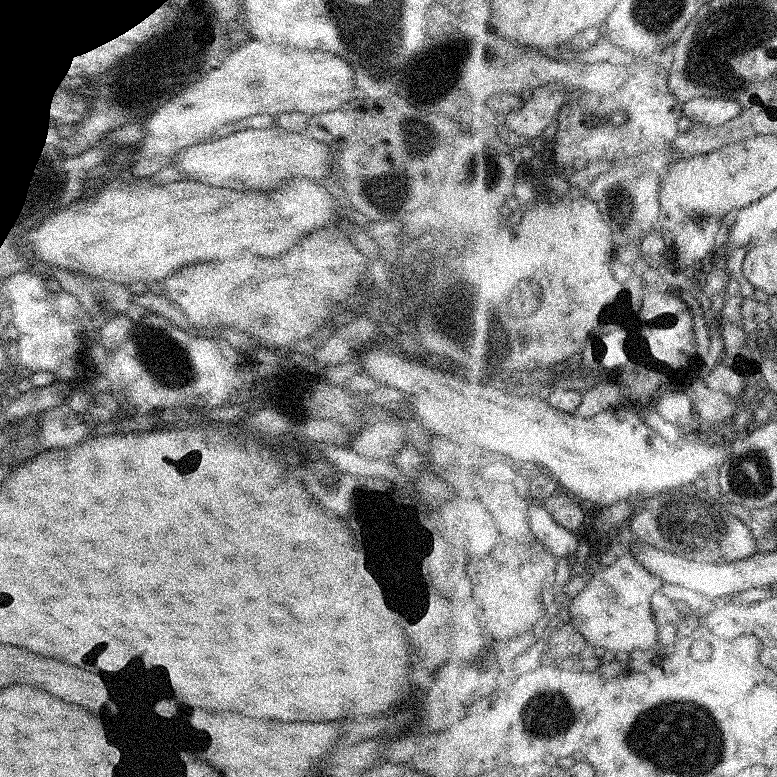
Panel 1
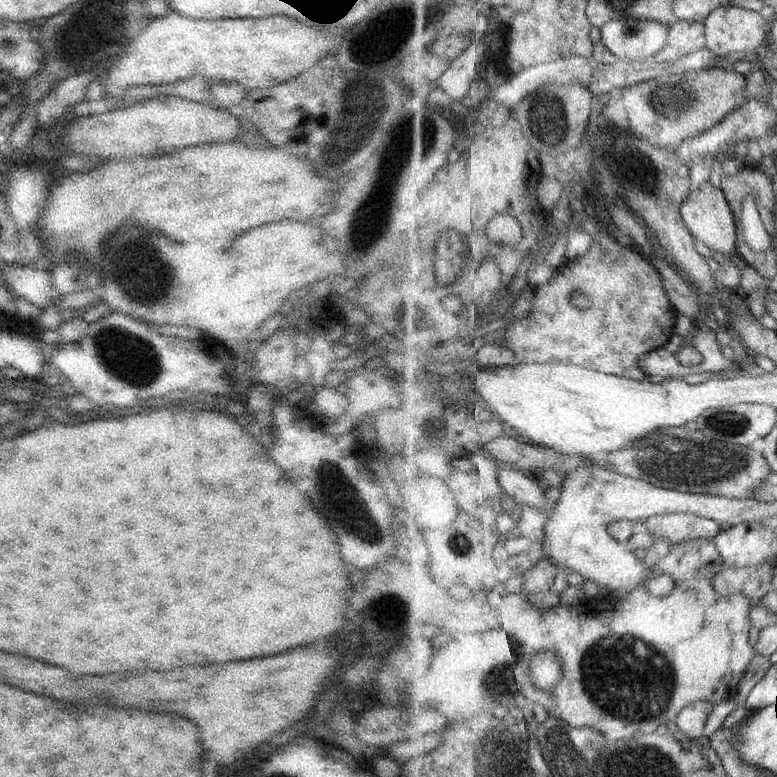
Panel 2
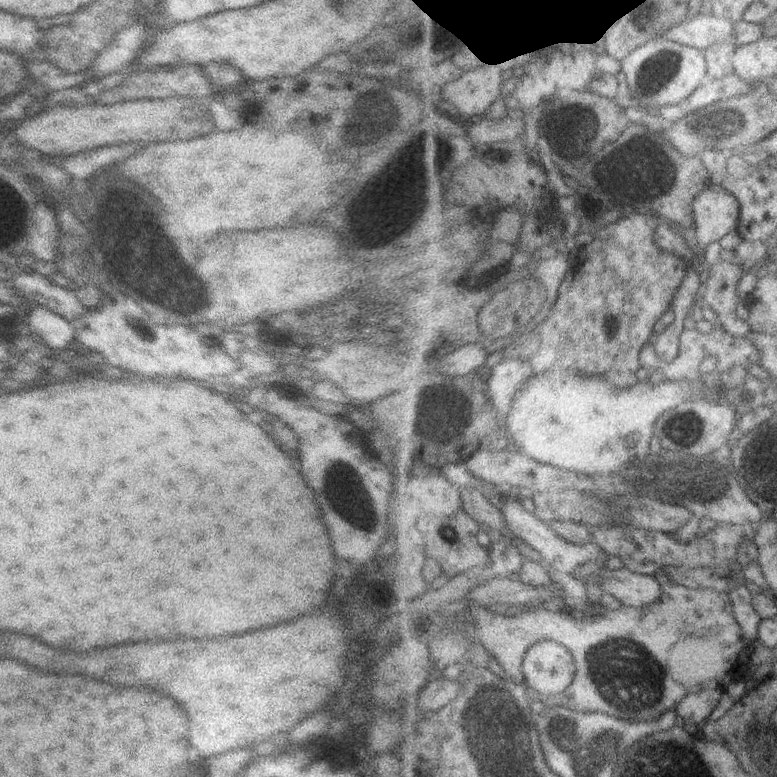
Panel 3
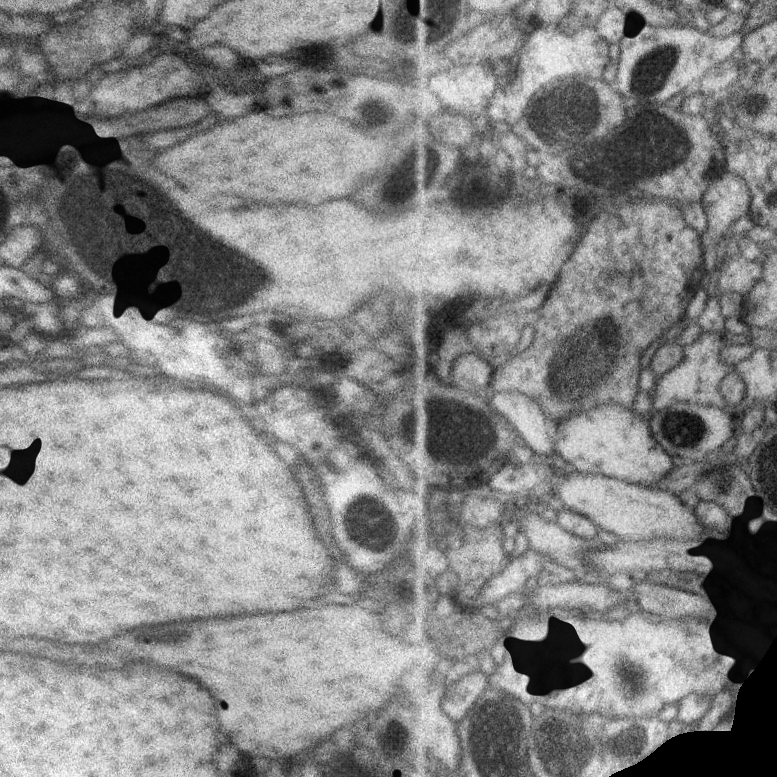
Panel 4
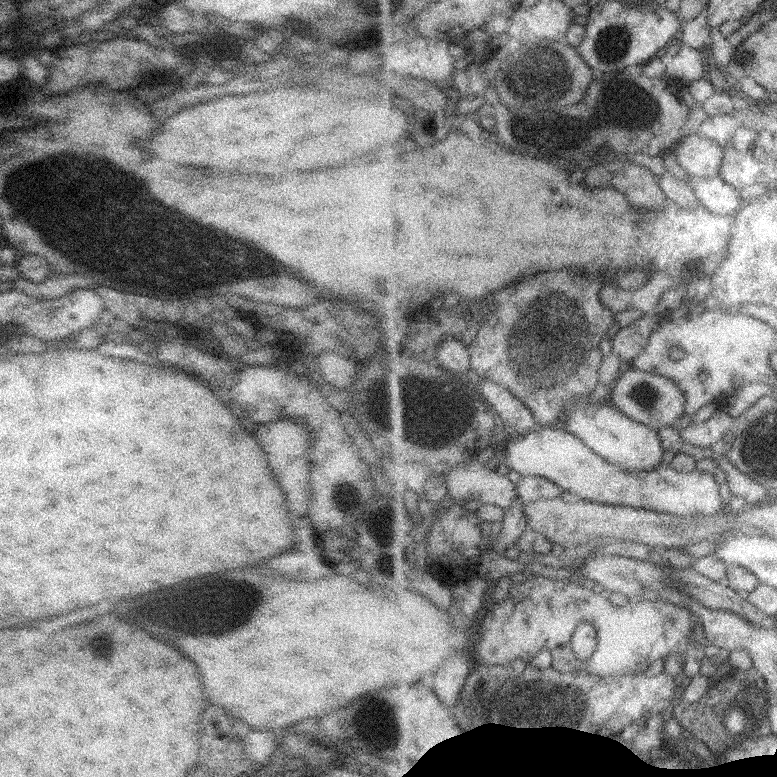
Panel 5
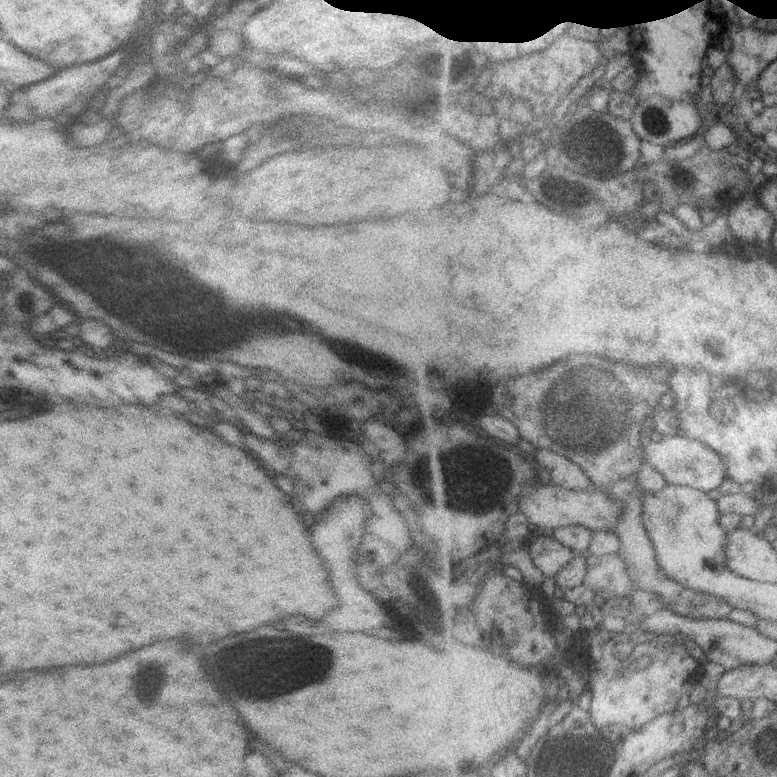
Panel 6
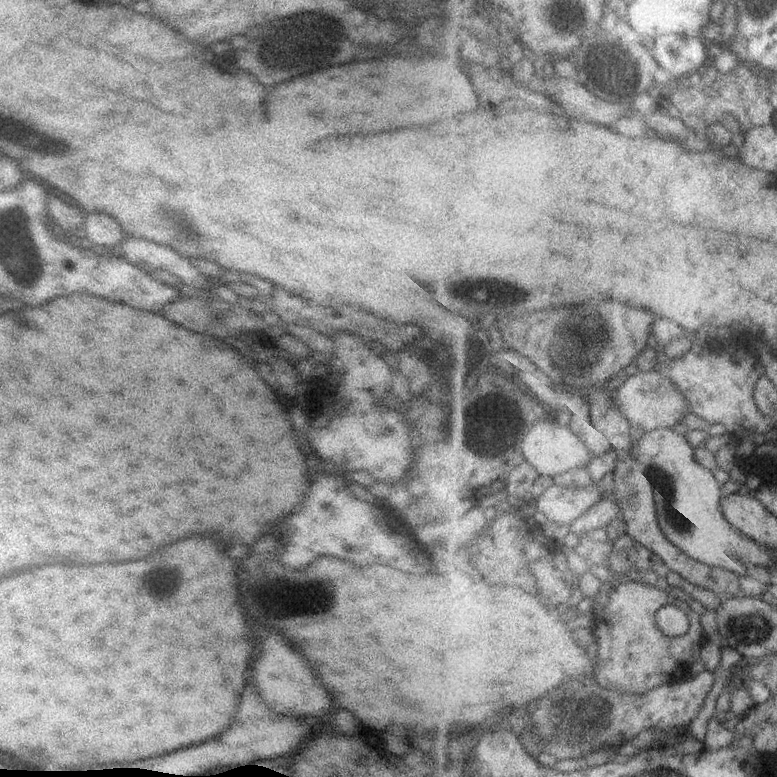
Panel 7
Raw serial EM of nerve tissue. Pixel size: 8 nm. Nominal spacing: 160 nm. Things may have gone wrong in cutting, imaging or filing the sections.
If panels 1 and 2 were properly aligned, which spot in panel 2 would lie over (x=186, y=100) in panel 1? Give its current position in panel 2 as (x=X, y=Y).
(x=118, y=62)

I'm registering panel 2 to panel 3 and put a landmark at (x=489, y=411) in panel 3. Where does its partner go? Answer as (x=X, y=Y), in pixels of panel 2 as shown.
(x=484, y=405)

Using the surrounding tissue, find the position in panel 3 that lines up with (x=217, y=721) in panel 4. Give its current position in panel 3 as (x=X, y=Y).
(x=190, y=725)

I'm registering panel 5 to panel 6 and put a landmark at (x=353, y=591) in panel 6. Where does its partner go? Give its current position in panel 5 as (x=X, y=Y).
(x=303, y=525)

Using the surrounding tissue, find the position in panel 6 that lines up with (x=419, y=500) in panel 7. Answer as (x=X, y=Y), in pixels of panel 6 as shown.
(x=411, y=569)

